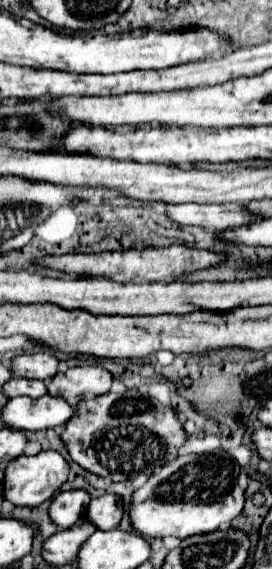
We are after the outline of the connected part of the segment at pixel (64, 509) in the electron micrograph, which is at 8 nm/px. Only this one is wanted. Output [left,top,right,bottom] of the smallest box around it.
[49,489,91,529]

